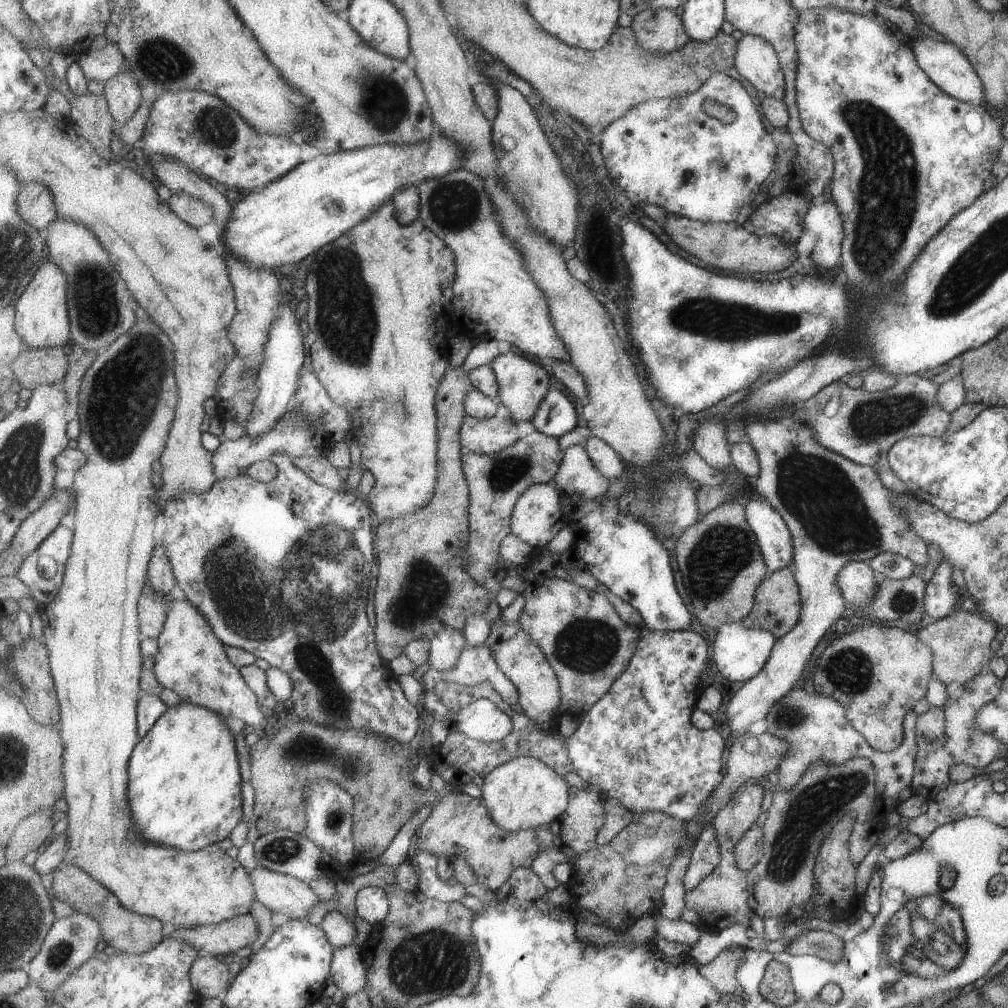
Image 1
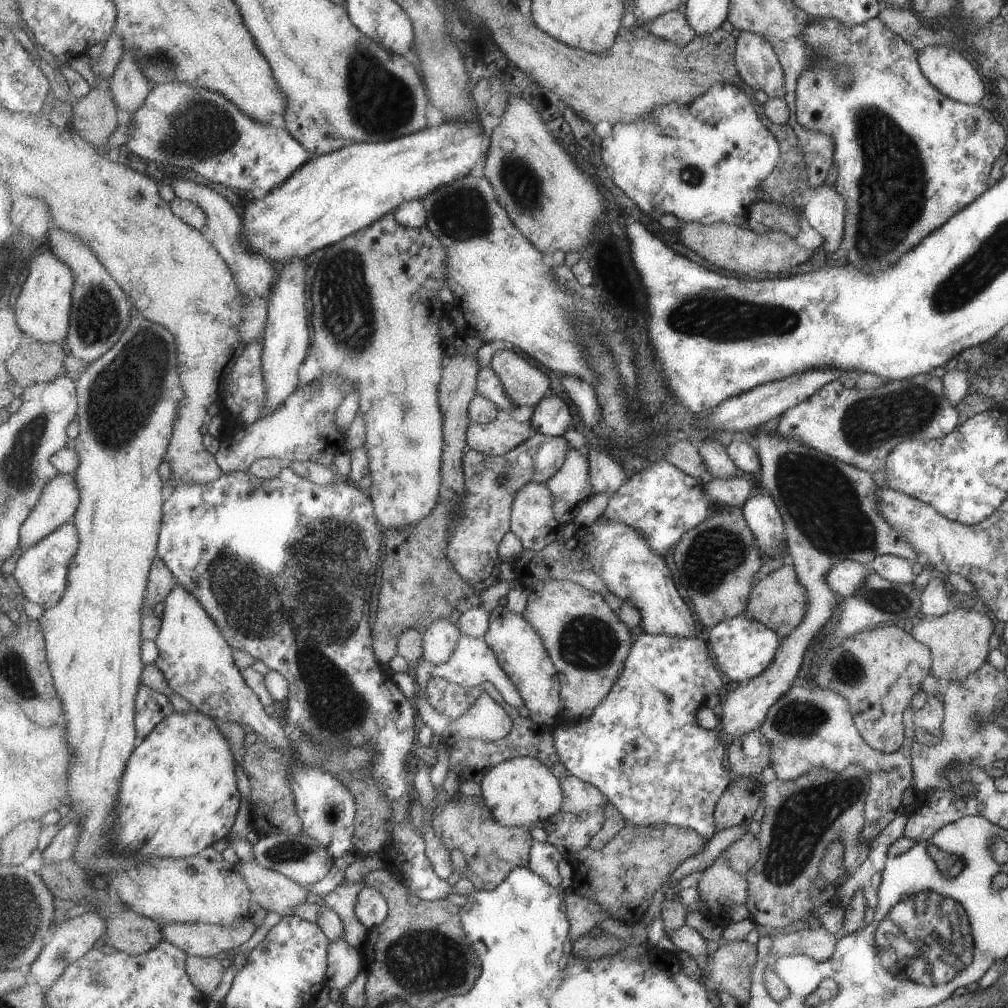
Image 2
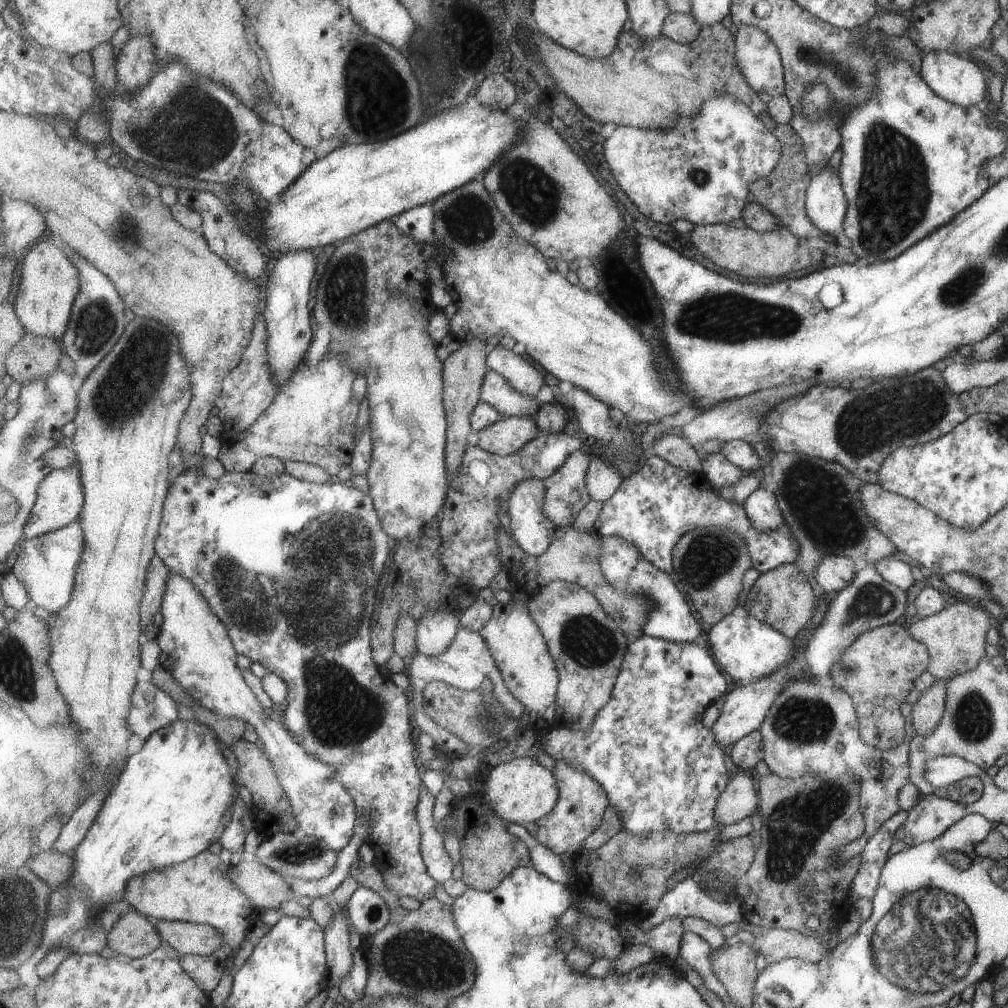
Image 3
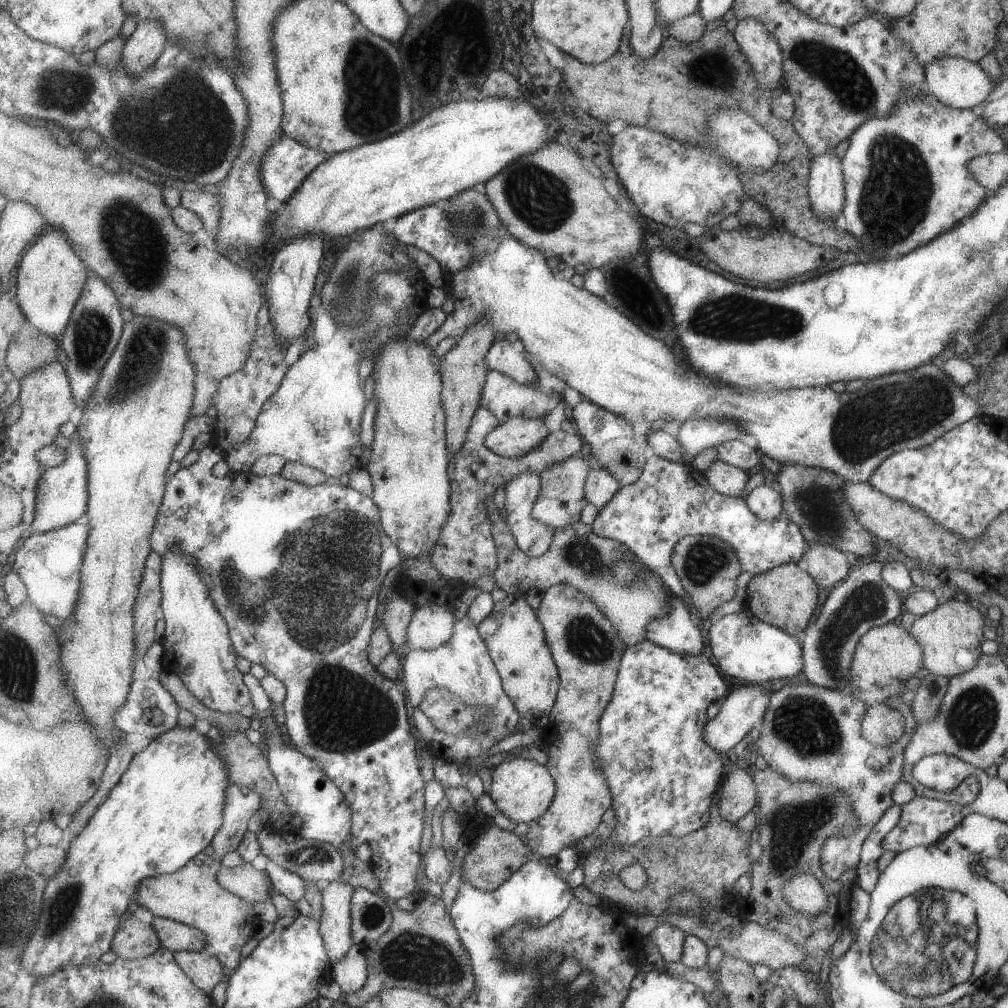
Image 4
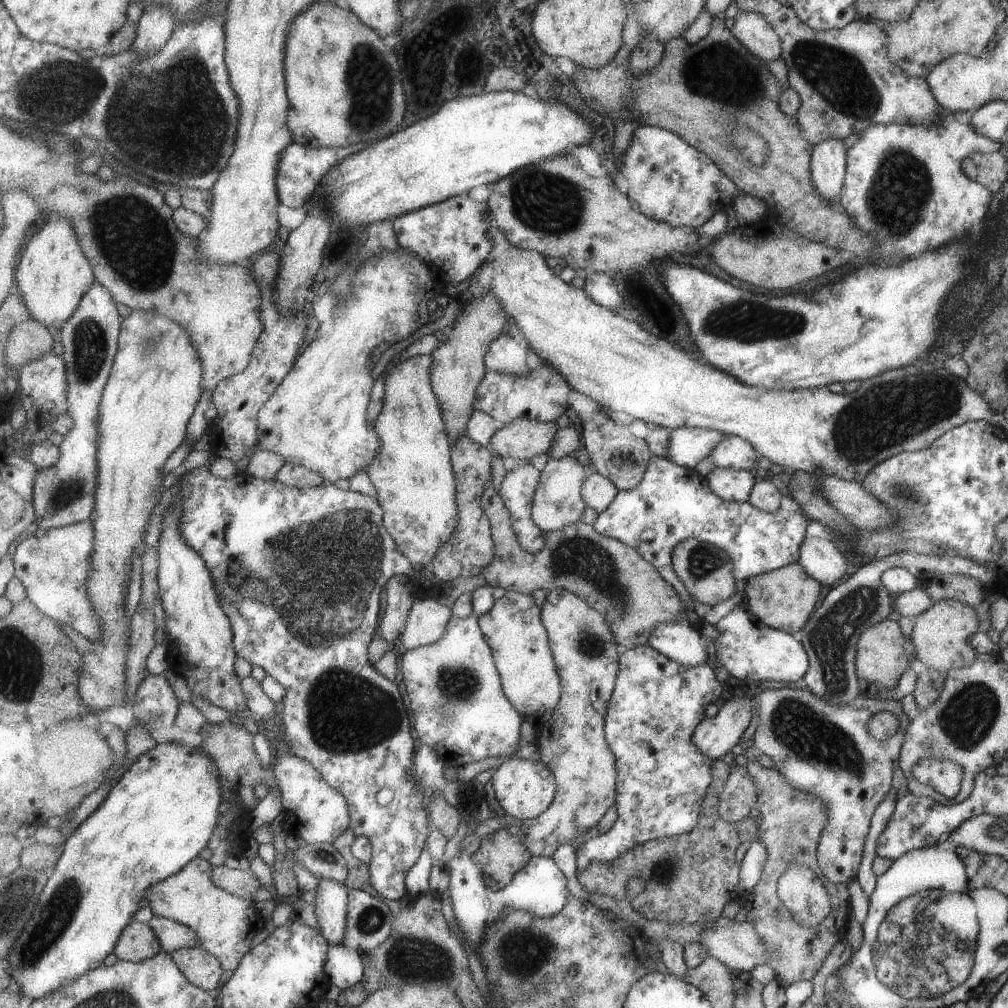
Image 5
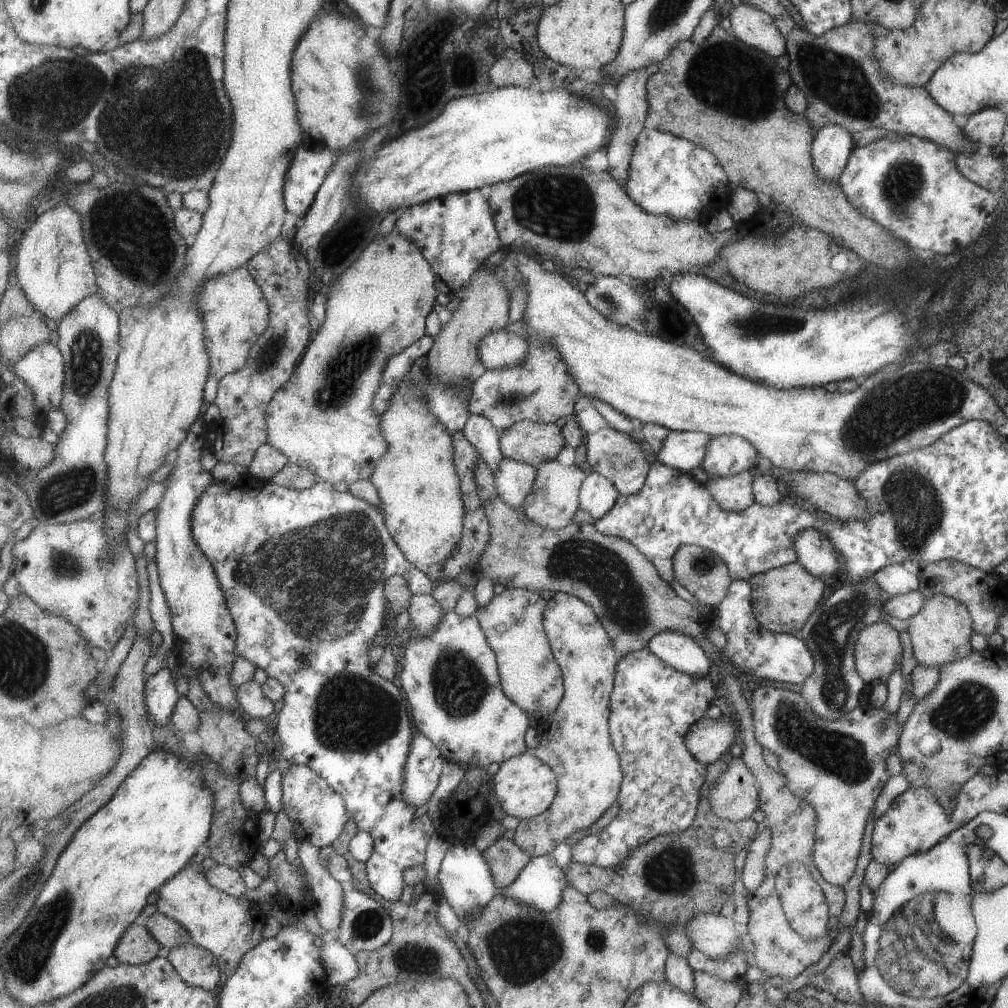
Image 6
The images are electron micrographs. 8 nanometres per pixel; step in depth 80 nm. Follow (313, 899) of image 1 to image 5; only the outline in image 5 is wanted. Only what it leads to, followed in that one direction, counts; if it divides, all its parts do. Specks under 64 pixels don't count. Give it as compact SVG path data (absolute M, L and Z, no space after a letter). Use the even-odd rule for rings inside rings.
M225 865L214 868L213 880L223 890L244 899L251 899L259 886L261 887L261 882L250 870L232 869Z

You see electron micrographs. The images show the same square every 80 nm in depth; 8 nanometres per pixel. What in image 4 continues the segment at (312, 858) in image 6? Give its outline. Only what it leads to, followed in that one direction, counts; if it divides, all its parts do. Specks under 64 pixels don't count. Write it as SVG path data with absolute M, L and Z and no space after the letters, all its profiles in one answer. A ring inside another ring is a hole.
M341 880L323 884L320 931L331 964L343 960L355 943L352 933L352 896L355 891L352 884Z

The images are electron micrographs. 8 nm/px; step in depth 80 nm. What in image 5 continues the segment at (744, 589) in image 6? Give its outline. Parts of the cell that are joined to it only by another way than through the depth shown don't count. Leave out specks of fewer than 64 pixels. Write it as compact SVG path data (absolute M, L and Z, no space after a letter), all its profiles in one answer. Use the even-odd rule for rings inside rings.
M745 595L715 627L719 634L716 640L713 640L717 660L736 678L747 680L749 683L763 680L795 682L805 674L809 666L802 643L794 640L790 633L763 625L762 620L747 608Z

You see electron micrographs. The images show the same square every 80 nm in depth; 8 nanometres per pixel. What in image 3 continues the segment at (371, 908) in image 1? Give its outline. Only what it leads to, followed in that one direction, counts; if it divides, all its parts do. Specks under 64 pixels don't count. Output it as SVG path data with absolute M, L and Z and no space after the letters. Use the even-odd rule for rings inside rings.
M359 887L348 902L348 914L353 928L366 938L383 930L392 919L389 905L377 891L369 887Z

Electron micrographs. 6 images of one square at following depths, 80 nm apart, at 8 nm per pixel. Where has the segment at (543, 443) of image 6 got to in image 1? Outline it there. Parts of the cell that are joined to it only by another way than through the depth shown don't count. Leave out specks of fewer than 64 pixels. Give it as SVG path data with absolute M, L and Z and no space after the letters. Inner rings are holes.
M467 415L461 429L462 452L464 456L467 453L498 453L519 439L533 434L535 429L532 420L517 423L513 419L497 416L479 420Z

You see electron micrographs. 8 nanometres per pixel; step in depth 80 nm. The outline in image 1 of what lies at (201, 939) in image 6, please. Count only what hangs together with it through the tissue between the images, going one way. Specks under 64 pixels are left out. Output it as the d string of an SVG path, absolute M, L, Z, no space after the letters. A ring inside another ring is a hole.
M150 320L139 321L135 323L135 326L131 328L131 330L127 332L127 334L123 334L123 336L121 336L119 340L115 340L115 344L111 344L111 348L107 348L107 350L104 349L103 351L101 351L99 356L97 357L97 360L95 360L95 362L89 367L89 370L87 370L87 374L85 374L85 376L83 377L82 389L79 395L80 402L79 402L79 411L78 411L79 412L78 418L81 421L83 432L81 433L81 436L77 439L78 441L77 448L81 449L87 455L88 463L85 464L85 466L82 466L77 472L75 472L76 477L74 480L74 484L72 486L73 492L75 495L75 504L76 504L75 506L76 518L74 522L71 524L73 527L73 531L74 531L73 546L72 546L70 559L68 560L68 563L66 566L66 575L64 576L64 581L63 581L62 587L60 588L59 594L50 603L48 603L45 606L42 606L41 608L41 612L42 612L41 617L43 621L43 640L45 641L45 644L48 646L48 649L50 652L50 665L52 668L52 672L54 674L54 681L56 682L56 688L58 690L60 707L61 707L59 726L60 726L60 731L62 734L62 739L65 745L63 772L66 778L65 779L66 785L65 785L64 794L65 794L65 799L67 800L67 806L68 806L67 818L68 818L69 826L65 830L66 843L67 843L68 849L67 849L67 852L65 853L65 856L63 857L63 862L61 863L61 867L66 867L67 865L73 865L74 867L82 868L85 872L88 872L93 878L95 878L95 880L98 880L99 882L101 882L101 884L104 884L109 890L111 890L111 892L113 892L113 894L116 894L120 898L120 901L130 911L139 913L140 915L147 915L150 917L158 918L159 920L162 920L165 926L168 928L170 927L173 927L173 928L202 927L203 925L214 925L214 924L222 923L223 921L234 919L236 916L241 916L241 915L249 913L251 905L254 903L254 899L257 898L257 890L254 887L253 880L250 876L250 872L247 870L247 868L243 866L243 864L241 864L238 861L238 859L233 859L231 858L231 856L228 856L227 852L223 850L223 848L221 848L221 844L211 843L209 844L209 846L199 849L198 851L184 851L183 849L168 847L167 845L162 845L162 844L156 843L155 841L148 841L147 839L144 839L140 835L140 832L137 832L136 822L134 821L134 818L132 817L132 808L130 807L130 798L128 796L128 792L130 790L130 772L129 772L130 760L131 760L131 757L134 755L134 750L138 747L138 744L140 743L139 737L141 737L138 731L138 702L140 701L140 697L143 694L143 690L140 685L140 680L142 678L142 670L143 670L142 664L143 664L144 654L142 653L142 642L143 641L141 641L141 639L139 640L139 634L143 633L142 630L140 629L139 597L142 595L144 586L146 585L146 582L148 580L148 570L150 567L150 560L152 559L154 548L159 543L155 541L155 518L157 518L157 515L161 514L161 511L158 510L158 505L156 504L156 502L159 501L159 496L158 496L158 489L155 488L155 486L153 486L153 464L155 464L155 460L160 460L161 456L163 456L163 453L166 451L167 441L170 439L170 432L172 431L172 428L174 427L174 420L175 420L176 412L177 412L176 406L181 401L181 389L179 388L177 380L175 380L175 374L176 374L175 362L176 362L176 356L175 356L175 351L174 351L174 344L173 344L173 341L171 340L171 337L166 332L163 332L163 330L161 330L161 328L159 328L159 326L155 324L155 322L151 322Z

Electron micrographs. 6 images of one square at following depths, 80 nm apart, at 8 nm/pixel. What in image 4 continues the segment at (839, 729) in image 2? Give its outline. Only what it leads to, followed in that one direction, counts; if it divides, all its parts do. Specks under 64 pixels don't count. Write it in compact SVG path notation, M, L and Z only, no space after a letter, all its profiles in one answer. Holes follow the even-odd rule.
M807 681L801 682L801 684L788 684L780 690L772 692L769 706L763 715L763 728L757 747L767 766L778 772L779 776L787 777L789 780L837 787L848 796L848 801L852 804L852 811L858 820L855 832L848 837L833 835L822 844L821 867L822 871L826 873L826 877L831 880L839 878L846 869L857 867L866 836L870 834L871 829L882 818L882 814L887 808L893 804L891 789L893 784L902 778L906 744L910 742L917 722L913 716L913 709L910 705L906 705L899 695L887 699L886 704L895 709L897 713L902 713L905 723L902 737L886 747L871 745L861 737L859 729L866 706L862 701L852 697L849 693L823 688Z

